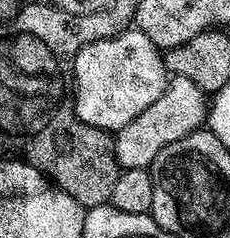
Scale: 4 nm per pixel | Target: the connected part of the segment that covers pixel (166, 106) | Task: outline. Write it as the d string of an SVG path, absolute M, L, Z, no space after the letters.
M176 75L168 82L165 93L145 109L145 113L137 113L129 125L125 125L115 136L115 156L122 169L150 168L151 163L161 153L163 147L173 145L173 141L181 141L181 137L189 137L195 131L200 130L209 119L209 99L202 89L193 83L188 77Z

